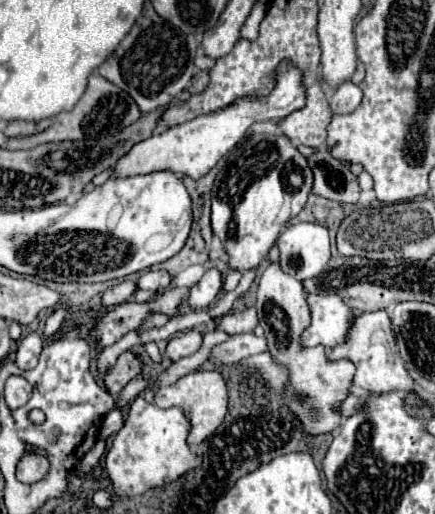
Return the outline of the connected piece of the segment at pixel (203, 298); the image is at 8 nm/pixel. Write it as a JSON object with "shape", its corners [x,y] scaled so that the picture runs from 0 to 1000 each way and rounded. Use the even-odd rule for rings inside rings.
{"shape":[[[476,523],[462,547],[439,558],[430,589],[453,601],[476,601],[499,582],[508,558],[513,558],[513,539],[503,523]]]}

